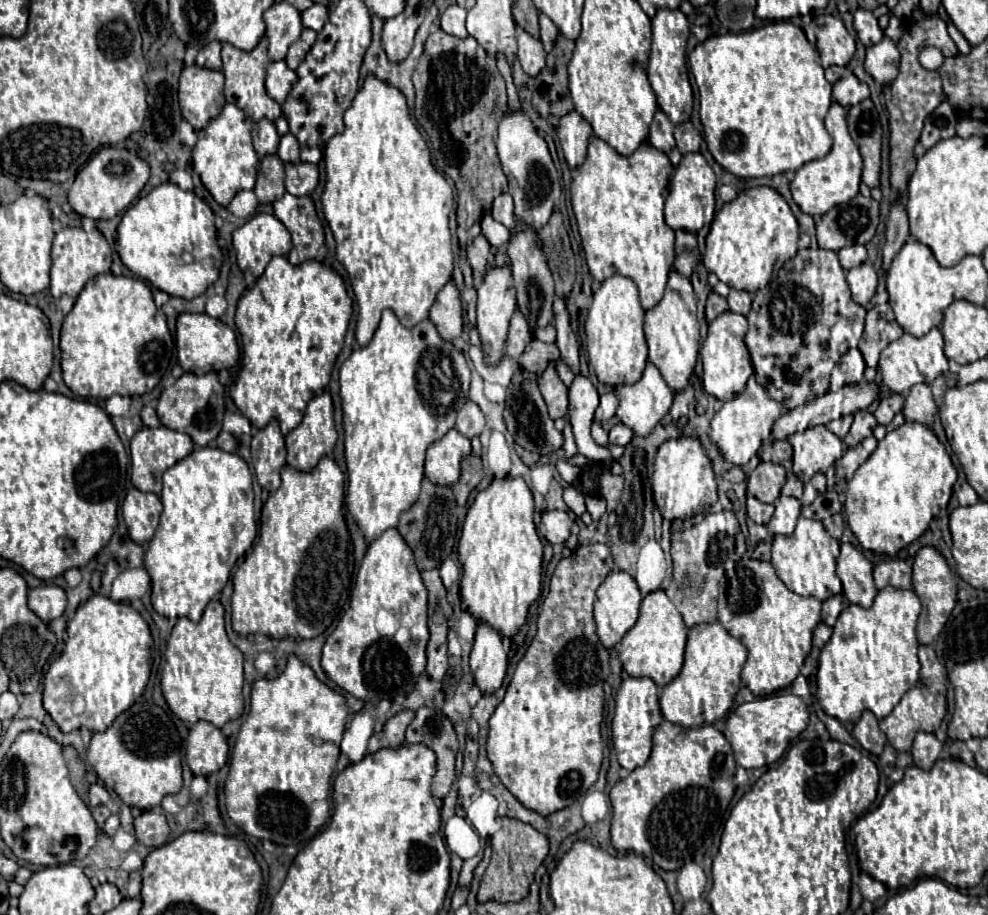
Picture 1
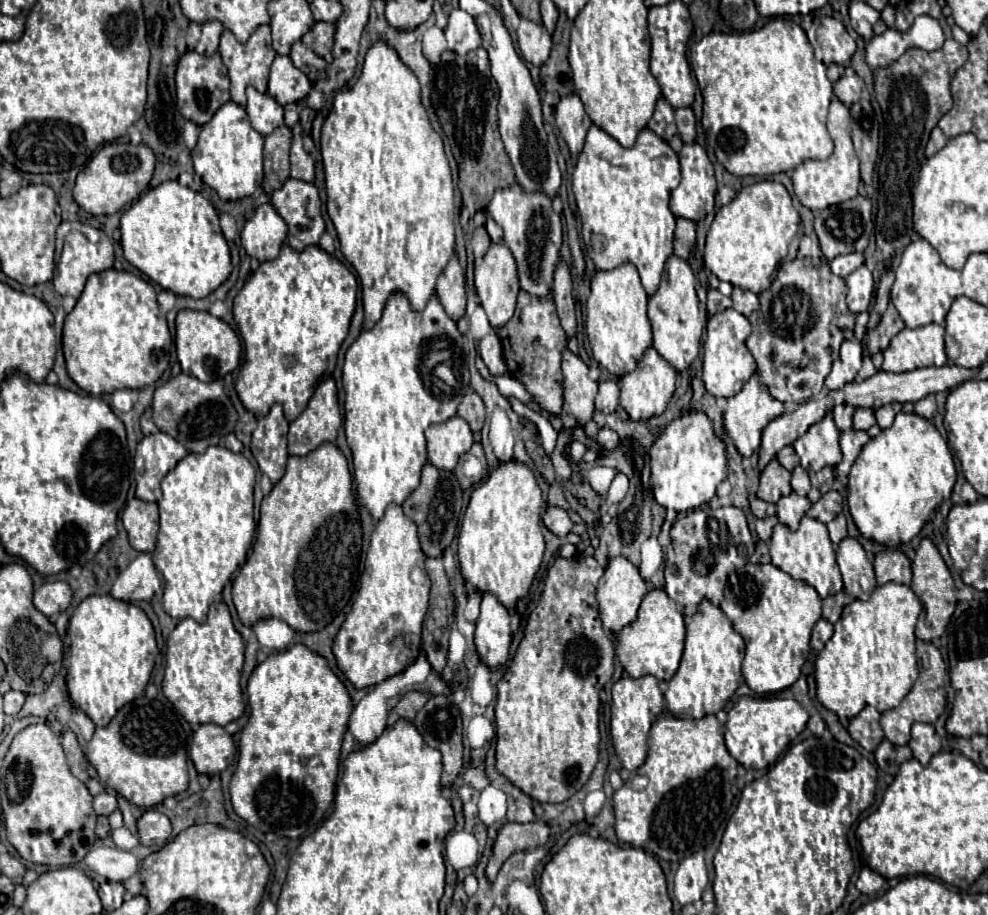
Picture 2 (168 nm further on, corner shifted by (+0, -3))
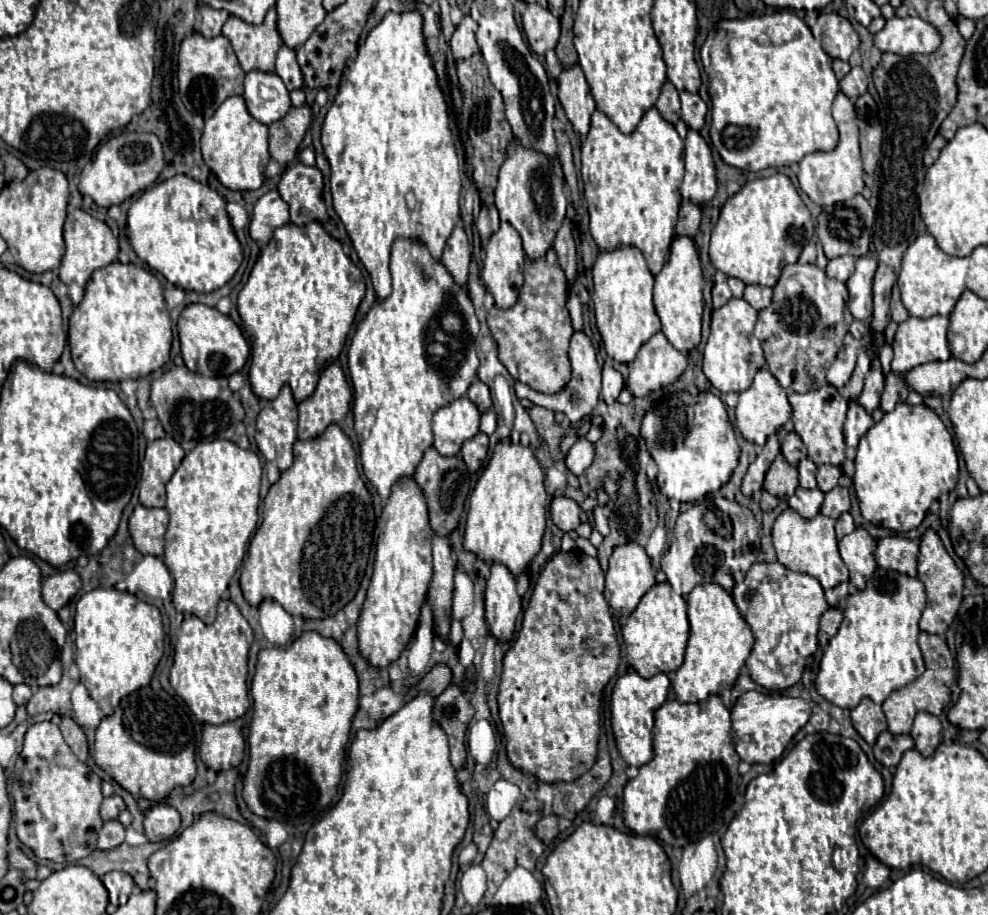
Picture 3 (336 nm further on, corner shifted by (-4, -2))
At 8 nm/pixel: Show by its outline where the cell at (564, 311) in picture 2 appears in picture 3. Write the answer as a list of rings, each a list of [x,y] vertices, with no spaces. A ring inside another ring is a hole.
[[[565,217],[563,225],[557,231],[553,249],[557,251],[559,263],[567,275],[569,281],[573,281],[577,277],[577,257],[575,257],[575,241],[573,241],[573,233],[571,233],[571,221]]]

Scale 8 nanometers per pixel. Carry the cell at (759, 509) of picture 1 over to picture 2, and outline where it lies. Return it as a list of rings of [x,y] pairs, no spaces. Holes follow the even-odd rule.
[[[751,498],[751,512],[757,516],[757,518],[769,518],[775,514],[775,504],[769,504],[769,502],[763,502],[759,498]]]

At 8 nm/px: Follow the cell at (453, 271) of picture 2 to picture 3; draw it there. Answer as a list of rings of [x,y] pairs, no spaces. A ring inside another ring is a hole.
[[[457,225],[445,243],[441,263],[455,277],[455,281],[459,281],[459,285],[465,287],[467,285],[467,273],[469,273],[469,261],[471,261],[469,241],[467,241],[463,225]]]

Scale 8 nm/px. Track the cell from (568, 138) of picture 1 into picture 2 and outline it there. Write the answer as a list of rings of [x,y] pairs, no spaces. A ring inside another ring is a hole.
[[[569,94],[567,98],[561,98],[555,112],[555,122],[559,128],[561,138],[565,140],[569,152],[573,156],[579,156],[585,144],[587,130],[591,128],[591,118],[583,110],[583,102],[577,94]]]

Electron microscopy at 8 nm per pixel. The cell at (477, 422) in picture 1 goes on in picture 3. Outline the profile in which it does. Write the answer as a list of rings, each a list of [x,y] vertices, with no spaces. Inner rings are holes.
[[[473,381],[471,387],[469,387],[469,391],[467,391],[467,397],[471,401],[475,401],[475,405],[479,407],[481,413],[485,413],[487,409],[493,407],[493,403],[491,403],[491,391],[489,391],[489,387],[483,381]]]

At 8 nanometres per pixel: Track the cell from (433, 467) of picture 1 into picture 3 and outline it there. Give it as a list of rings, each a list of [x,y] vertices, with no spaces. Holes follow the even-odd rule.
[[[459,397],[447,407],[437,409],[433,415],[435,449],[443,455],[459,455],[463,441],[479,433],[479,417],[477,405],[467,397]]]

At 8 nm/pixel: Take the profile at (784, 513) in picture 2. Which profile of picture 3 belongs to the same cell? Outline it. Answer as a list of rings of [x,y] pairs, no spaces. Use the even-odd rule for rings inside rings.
[[[797,487],[797,491],[789,497],[789,507],[793,507],[805,519],[813,519],[823,505],[823,497],[825,495],[819,489]]]

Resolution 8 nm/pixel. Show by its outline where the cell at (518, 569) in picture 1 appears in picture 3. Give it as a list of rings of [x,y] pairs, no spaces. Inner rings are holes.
[[[511,439],[495,445],[493,457],[481,473],[471,497],[463,547],[483,561],[499,561],[519,575],[541,549],[545,531],[545,475],[533,449]]]

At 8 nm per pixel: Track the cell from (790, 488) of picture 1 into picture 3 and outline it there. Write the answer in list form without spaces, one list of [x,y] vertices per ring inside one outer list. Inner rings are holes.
[[[803,459],[799,463],[799,485],[805,489],[815,489],[815,473],[817,473],[817,465],[811,459]]]

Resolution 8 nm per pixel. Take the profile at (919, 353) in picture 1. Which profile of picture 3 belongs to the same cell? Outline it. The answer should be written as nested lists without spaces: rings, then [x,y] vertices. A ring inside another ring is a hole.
[[[935,315],[929,319],[909,317],[895,333],[891,371],[907,373],[917,365],[931,361],[947,361],[951,357],[947,343],[949,317]]]

